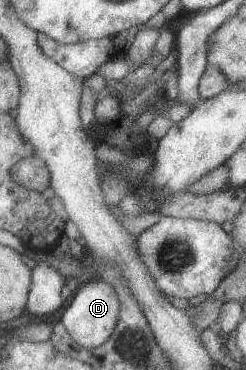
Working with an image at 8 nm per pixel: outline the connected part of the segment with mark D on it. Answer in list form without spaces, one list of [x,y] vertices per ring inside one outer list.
[[[105,279],[91,280],[87,285],[80,285],[72,302],[63,313],[63,323],[72,338],[86,348],[96,348],[112,337],[116,330],[122,303],[119,301],[117,289]]]

